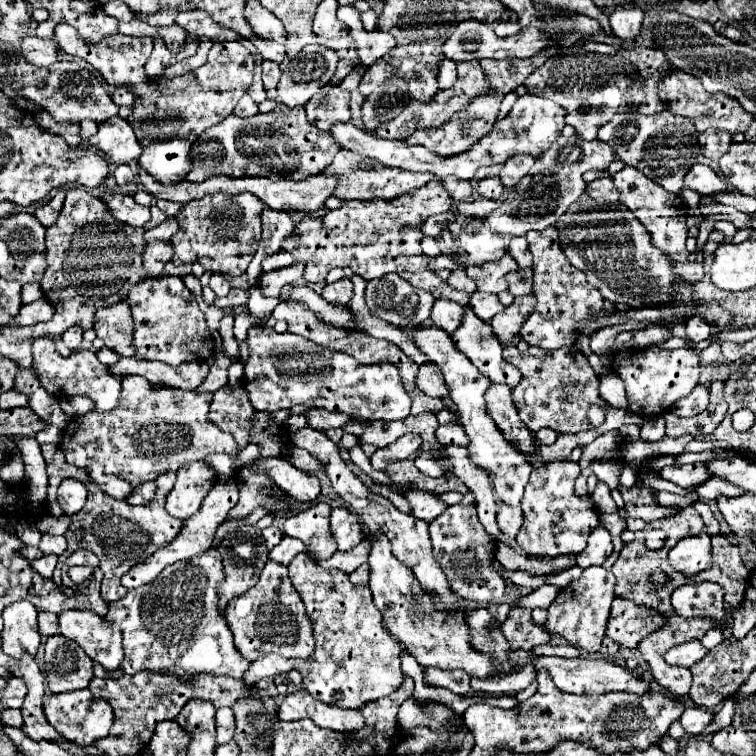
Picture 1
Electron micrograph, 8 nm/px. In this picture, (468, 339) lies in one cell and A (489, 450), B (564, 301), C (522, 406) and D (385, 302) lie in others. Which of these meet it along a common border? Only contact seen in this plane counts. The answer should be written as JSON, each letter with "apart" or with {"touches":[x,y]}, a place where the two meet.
{"A":{"touches":[469,359]},"B":"apart","C":{"touches":[512,365]},"D":"apart"}

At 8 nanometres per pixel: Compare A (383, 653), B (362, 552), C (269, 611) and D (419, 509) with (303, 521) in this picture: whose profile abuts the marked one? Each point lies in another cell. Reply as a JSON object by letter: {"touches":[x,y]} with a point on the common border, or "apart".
{"A":{"touches":[312,559]},"B":{"touches":[328,557]},"C":"apart","D":"apart"}

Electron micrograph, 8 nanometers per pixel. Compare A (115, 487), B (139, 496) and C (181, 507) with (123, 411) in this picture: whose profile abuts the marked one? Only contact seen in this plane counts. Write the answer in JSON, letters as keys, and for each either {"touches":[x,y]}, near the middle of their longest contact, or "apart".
{"A":{"touches":[111,473]},"B":{"touches":[144,482]},"C":{"touches":[188,462]}}

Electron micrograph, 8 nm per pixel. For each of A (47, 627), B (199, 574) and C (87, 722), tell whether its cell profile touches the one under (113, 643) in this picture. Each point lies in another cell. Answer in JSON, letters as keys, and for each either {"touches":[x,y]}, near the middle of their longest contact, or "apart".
{"A":{"touches":[56,623]},"B":{"touches":[121,638]},"C":"apart"}

